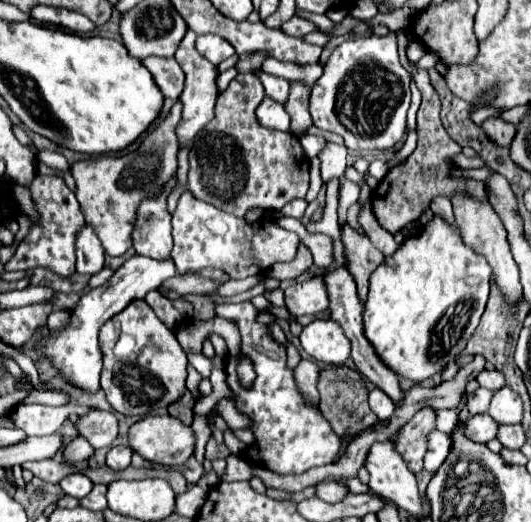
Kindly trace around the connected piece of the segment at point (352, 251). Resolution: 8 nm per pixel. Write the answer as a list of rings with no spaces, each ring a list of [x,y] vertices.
[[[351,226],[343,228],[343,246],[345,246],[345,260],[349,266],[349,272],[353,274],[359,290],[361,302],[367,298],[369,288],[369,276],[371,272],[385,260],[385,256],[371,244],[367,236],[359,236]]]

